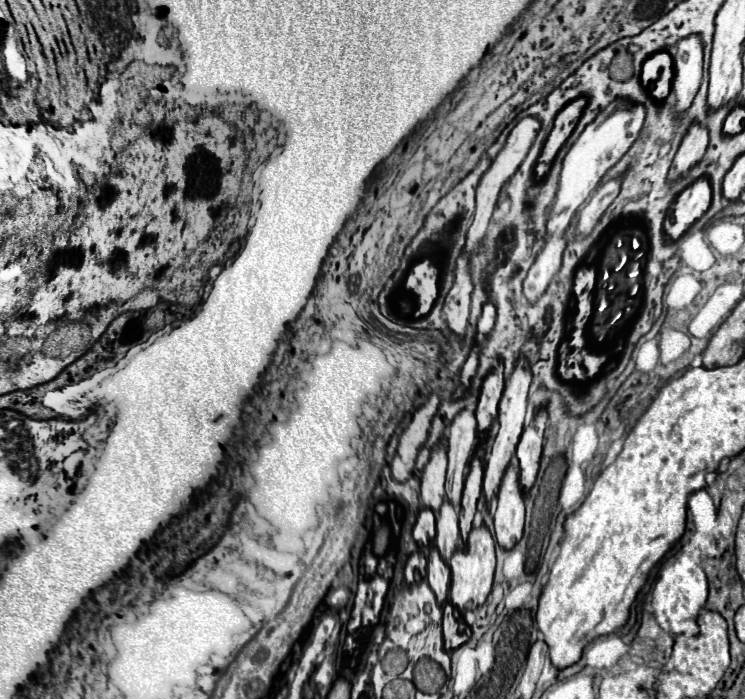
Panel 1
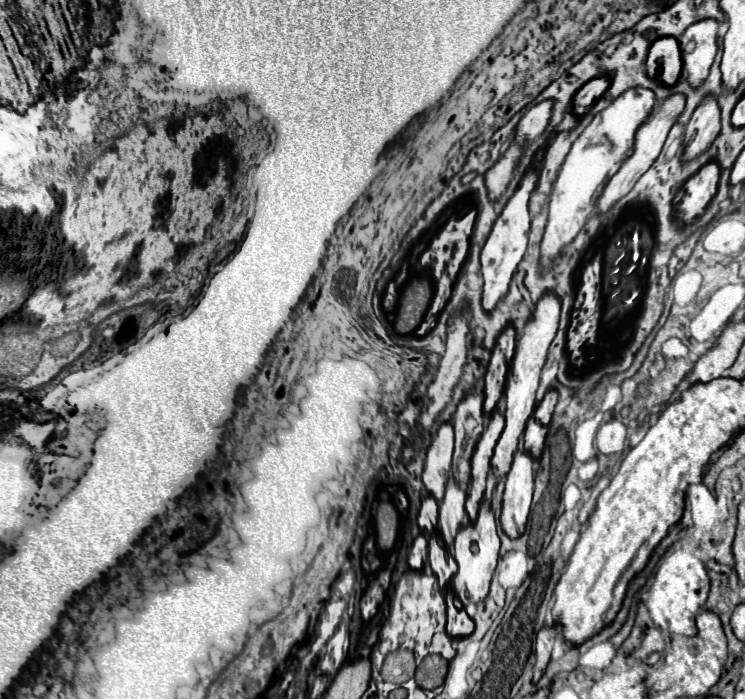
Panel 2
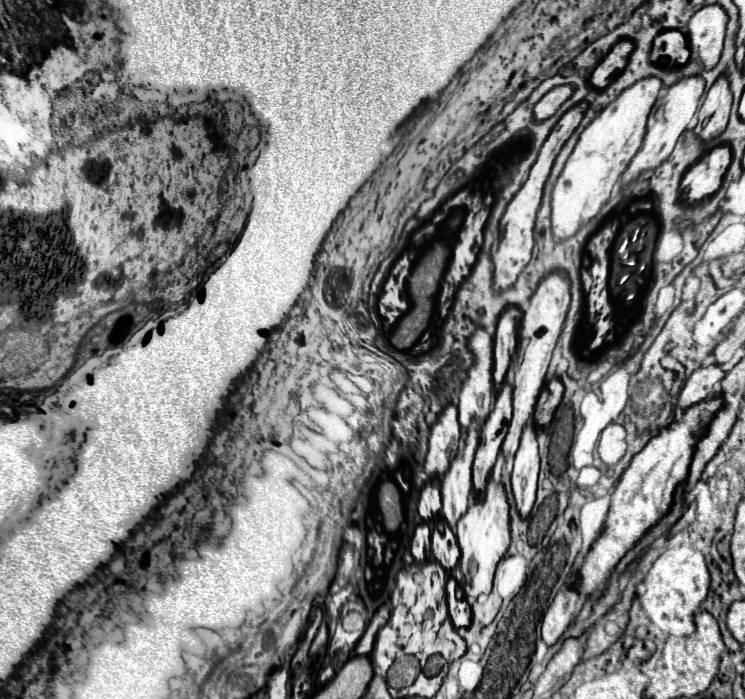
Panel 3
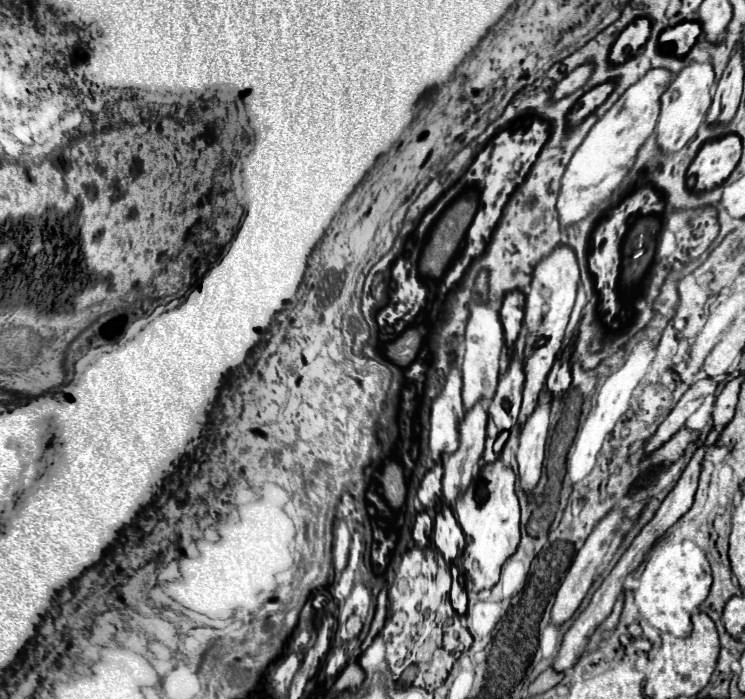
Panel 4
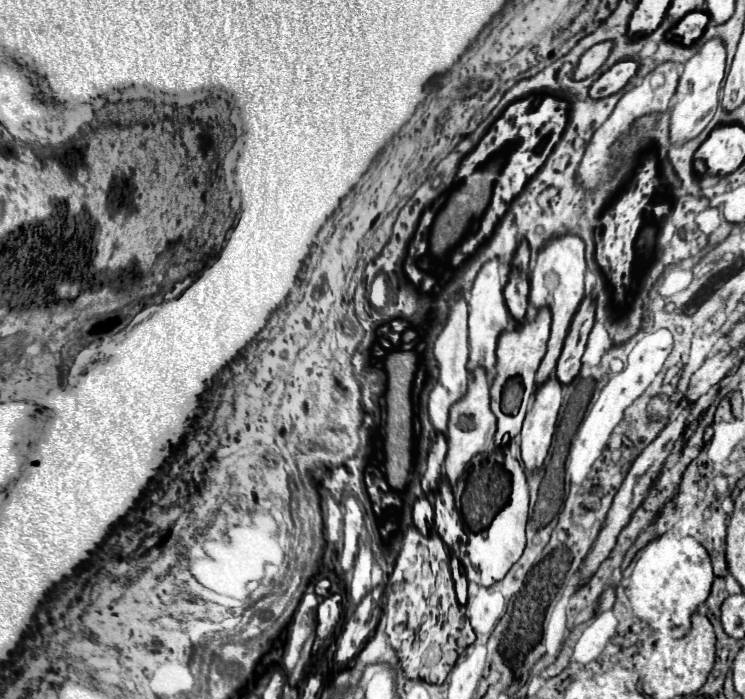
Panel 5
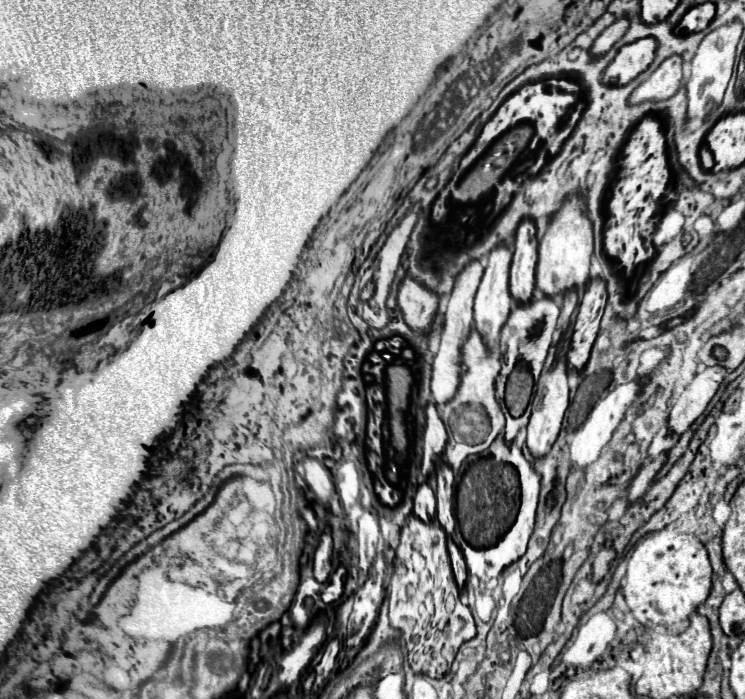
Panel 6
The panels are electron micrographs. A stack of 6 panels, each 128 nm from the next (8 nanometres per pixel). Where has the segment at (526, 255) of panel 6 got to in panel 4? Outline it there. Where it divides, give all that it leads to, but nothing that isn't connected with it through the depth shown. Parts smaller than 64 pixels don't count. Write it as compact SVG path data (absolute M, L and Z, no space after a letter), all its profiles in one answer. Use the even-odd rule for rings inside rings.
M514 290L504 298L502 308L500 308L500 320L504 324L504 340L508 346L508 354L512 354L512 346L518 338L522 316L524 316L524 294Z

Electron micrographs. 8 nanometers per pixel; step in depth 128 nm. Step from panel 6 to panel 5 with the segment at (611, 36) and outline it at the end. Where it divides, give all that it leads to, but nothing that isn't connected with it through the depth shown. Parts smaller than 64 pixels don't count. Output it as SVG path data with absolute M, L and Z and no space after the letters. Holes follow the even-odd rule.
M602 42L602 44L596 44L592 46L578 62L578 68L574 70L574 80L584 80L584 78L590 78L608 58L610 54L610 48L612 48L612 42Z

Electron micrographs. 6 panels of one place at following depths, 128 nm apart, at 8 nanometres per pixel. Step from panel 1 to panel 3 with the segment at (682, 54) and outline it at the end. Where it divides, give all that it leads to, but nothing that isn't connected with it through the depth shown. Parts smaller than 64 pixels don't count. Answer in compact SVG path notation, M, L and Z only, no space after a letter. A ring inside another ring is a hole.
M704 6L688 22L688 48L702 60L704 70L710 70L718 64L726 34L728 14L720 6Z

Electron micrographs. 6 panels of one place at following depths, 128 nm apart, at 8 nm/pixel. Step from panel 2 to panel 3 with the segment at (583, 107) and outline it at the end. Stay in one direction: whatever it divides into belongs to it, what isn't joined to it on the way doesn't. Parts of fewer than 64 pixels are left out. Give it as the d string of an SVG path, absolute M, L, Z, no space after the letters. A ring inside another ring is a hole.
M620 40L610 50L610 54L592 70L588 84L596 90L604 90L624 70L624 66L628 62L628 54L632 52L632 48L634 48L634 44L630 40Z

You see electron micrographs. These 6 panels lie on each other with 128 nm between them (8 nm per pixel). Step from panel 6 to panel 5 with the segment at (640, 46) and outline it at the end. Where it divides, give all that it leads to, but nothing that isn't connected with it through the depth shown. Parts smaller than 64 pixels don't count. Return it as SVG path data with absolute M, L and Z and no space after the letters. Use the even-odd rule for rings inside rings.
M622 60L618 64L614 64L608 72L604 72L592 86L590 86L590 98L598 100L598 98L606 98L610 94L616 94L618 90L622 90L628 80L636 74L638 64L634 60Z

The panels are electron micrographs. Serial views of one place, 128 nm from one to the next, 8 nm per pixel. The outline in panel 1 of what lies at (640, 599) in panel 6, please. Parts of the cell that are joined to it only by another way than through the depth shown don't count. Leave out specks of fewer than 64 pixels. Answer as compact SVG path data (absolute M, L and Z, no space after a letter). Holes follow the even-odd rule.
M678 554L672 560L668 560L664 564L664 570L654 586L652 592L652 608L654 608L654 618L658 620L660 628L672 634L686 634L686 636L694 636L698 632L698 612L700 608L706 604L708 598L708 580L704 570L688 556Z

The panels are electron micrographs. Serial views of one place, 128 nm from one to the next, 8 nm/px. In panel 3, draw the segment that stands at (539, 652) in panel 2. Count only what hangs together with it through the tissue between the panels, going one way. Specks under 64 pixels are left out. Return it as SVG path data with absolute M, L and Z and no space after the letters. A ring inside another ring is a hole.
M566 586L564 590L560 590L556 594L552 606L548 608L548 612L542 620L542 640L548 646L554 646L558 642L558 638L570 626L572 618L580 610L580 606L582 606L582 596L576 590L572 590L570 586Z

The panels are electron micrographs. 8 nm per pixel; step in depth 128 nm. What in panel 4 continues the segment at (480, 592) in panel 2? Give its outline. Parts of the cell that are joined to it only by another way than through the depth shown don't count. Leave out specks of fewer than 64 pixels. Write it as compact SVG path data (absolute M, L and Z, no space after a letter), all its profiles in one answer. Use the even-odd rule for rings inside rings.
M500 460L480 468L478 480L472 484L474 498L470 498L470 512L456 512L460 528L466 538L464 570L474 582L474 590L490 590L498 578L502 564L516 552L520 542L520 506L514 492L516 474Z

